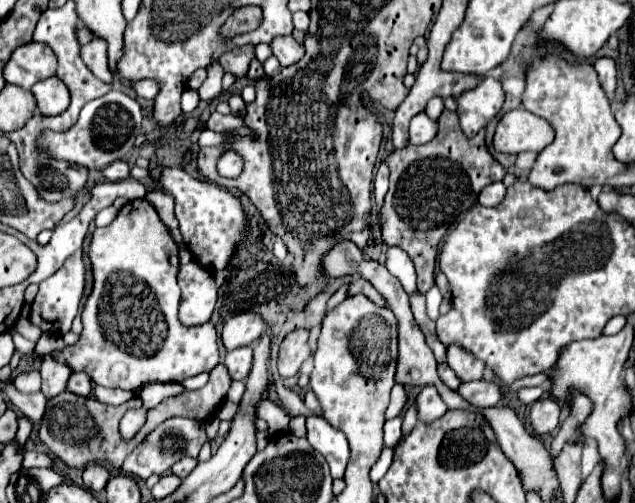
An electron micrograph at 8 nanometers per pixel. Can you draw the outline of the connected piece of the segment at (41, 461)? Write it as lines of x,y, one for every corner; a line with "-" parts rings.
24,451
22,467
52,467
52,461
48,455
38,451

